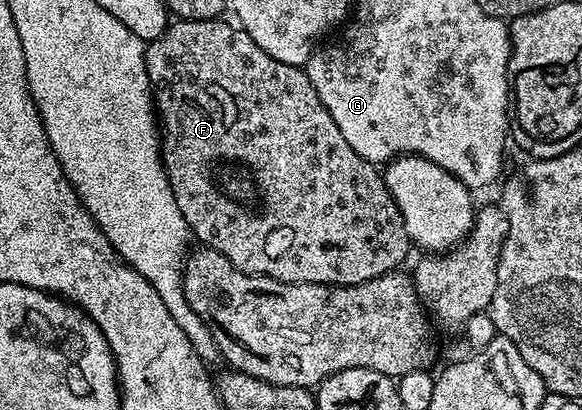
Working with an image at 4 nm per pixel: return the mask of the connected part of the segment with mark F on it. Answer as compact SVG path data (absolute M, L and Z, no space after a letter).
M218 18L208 20L174 20L167 25L161 38L155 38L146 47L146 71L150 89L154 96L154 109L160 123L160 145L162 163L168 180L172 184L172 196L176 196L176 208L184 216L186 227L195 239L199 238L203 247L228 256L228 260L238 270L246 274L260 274L263 278L275 278L281 282L315 282L317 286L355 286L373 278L397 271L398 266L412 250L412 243L402 213L388 192L383 171L375 163L364 160L344 140L336 120L328 116L328 108L320 104L316 88L308 80L305 69L292 64L280 64L273 56L268 56L248 32L233 21L222 22Z

